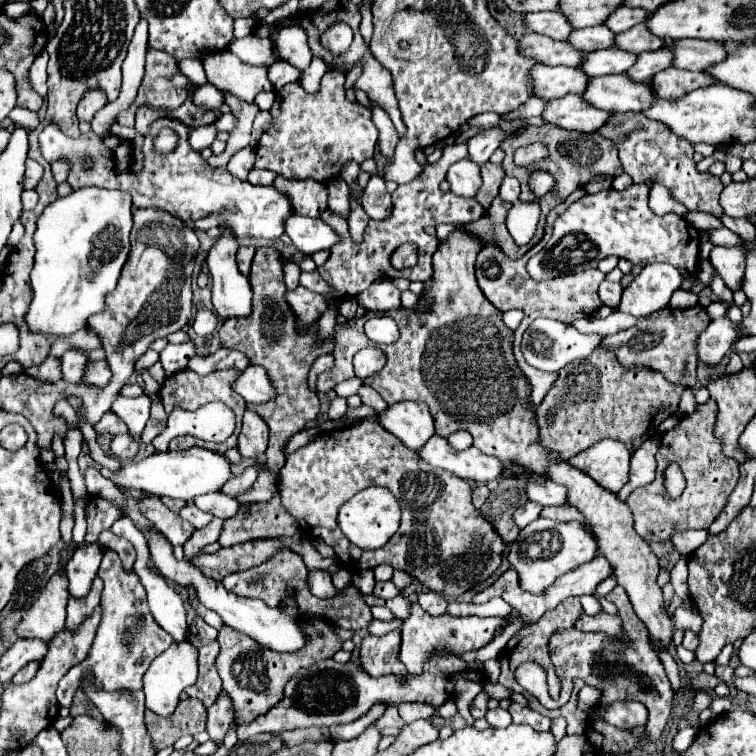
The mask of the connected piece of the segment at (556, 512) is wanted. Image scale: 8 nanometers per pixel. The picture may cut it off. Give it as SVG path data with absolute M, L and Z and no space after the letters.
M543 508L541 512L543 518L553 518L557 522L569 522L569 520L577 520L585 523L585 518L577 508Z

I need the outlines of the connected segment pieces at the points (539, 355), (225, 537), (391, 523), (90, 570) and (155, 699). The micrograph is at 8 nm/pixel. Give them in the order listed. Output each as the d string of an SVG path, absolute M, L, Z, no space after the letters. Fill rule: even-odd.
M537 318L523 334L521 340L521 352L527 364L531 364L537 370L545 372L559 372L565 364L569 364L575 358L585 358L589 356L601 342L601 336L597 334L581 334L569 324L551 320L551 318Z
M279 494L269 502L245 504L235 518L225 520L223 532L219 536L221 546L233 546L237 542L247 542L251 538L281 538L293 536L297 532L297 522L287 510L283 510Z
M371 486L365 488L361 492L357 492L349 502L345 502L339 510L339 528L343 530L343 534L359 548L363 550L375 550L381 548L389 542L389 538L397 532L399 528L399 518L401 518L401 510L399 510L399 502L395 500L395 496L381 486Z
M81 544L73 552L71 560L65 566L69 578L69 594L85 596L91 588L91 582L97 574L97 568L103 558L103 548L99 544Z
M187 640L179 642L179 644L175 642L169 650L159 654L151 662L151 666L143 678L143 692L145 692L147 708L159 716L169 716L175 710L181 692L187 686L195 684L195 680L197 680L197 650Z

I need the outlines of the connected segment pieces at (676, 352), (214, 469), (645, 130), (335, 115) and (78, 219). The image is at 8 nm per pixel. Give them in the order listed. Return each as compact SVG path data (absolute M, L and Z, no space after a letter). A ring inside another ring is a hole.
M693 306L687 310L665 308L657 314L655 320L643 318L629 330L623 330L615 336L605 336L601 348L611 350L623 368L651 368L655 372L661 372L673 384L693 388L697 372L695 342L707 328L707 324L709 314L703 306Z
M187 448L187 450L175 450L175 452L163 452L163 454L151 454L139 462L125 464L119 472L109 472L107 468L101 468L101 474L123 488L137 488L141 492L151 492L153 496L169 496L179 500L193 500L195 496L219 492L225 482L231 480L231 462L227 456L207 450L207 448Z
M613 114L611 120L599 130L599 134L615 142L621 164L633 182L639 184L651 178L653 182L667 186L673 198L687 210L701 210L717 218L723 216L723 208L719 206L719 194L723 190L721 178L713 176L711 172L699 172L693 160L693 146L685 138L679 138L667 130L663 122L655 122L645 114Z
M277 60L267 68L267 78L277 88L277 98L271 108L271 128L261 136L255 146L257 160L254 169L268 169L285 178L313 178L327 182L335 178L349 162L363 162L373 158L377 144L377 130L371 114L359 102L349 102L345 96L345 78L327 72L321 80L317 94L305 94L297 84L299 70L289 62ZM281 90L281 92L279 92Z
M79 188L57 198L43 210L35 232L35 266L31 272L33 302L27 312L27 324L39 334L71 336L87 326L87 318L103 310L103 298L117 286L119 272L129 254L129 232L133 228L131 194L105 188Z

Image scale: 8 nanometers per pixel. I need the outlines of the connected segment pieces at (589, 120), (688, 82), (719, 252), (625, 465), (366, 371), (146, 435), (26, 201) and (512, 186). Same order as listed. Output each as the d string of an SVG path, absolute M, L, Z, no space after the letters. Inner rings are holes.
M573 94L549 100L543 112L545 122L579 132L597 132L609 116L607 110L595 110L595 106L587 106L587 102Z
M669 68L655 74L651 78L651 84L659 98L675 100L675 98L683 98L683 94L689 94L691 90L697 90L699 86L713 86L719 82L711 80L707 72L689 72L689 70Z
M715 246L709 262L721 274L721 278L725 280L725 284L731 292L741 290L741 282L743 282L743 276L745 276L745 256L743 256L741 248Z
M601 440L567 462L589 474L605 490L619 492L629 480L629 458L631 452L621 442Z
M367 347L353 358L354 373L357 378L367 378L379 372L386 364L386 356L377 347Z
M153 394L151 400L153 400L151 418L149 418L149 422L147 422L147 426L145 426L143 434L141 434L141 440L143 440L145 444L149 444L149 442L151 442L157 434L161 434L161 432L165 430L165 426L167 426L167 414L165 414L165 410L163 410L163 404L161 404L159 396Z
M23 190L21 194L22 210L32 210L38 203L39 194L35 190Z
M505 178L501 184L499 198L505 202L517 202L519 200L519 180L517 178Z

